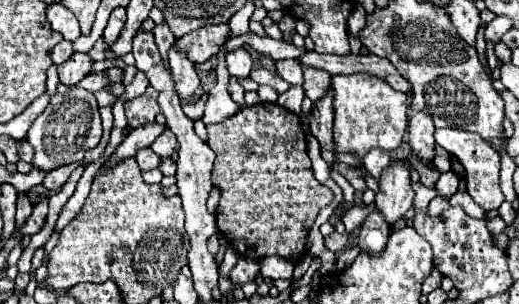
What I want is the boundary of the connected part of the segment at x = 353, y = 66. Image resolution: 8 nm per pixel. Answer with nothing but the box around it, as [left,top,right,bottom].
[297,51,411,93]

